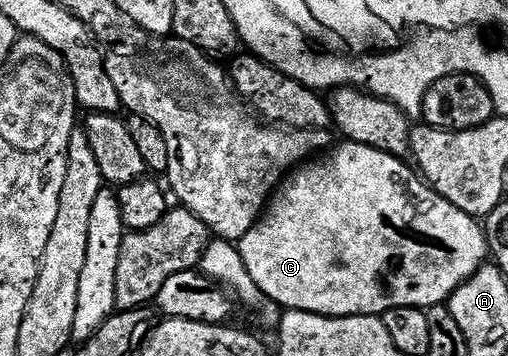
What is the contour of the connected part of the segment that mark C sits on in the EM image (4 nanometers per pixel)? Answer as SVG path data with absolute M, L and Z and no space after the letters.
M347 141L341 142L341 144L341 147L333 146L323 157L313 158L311 161L297 166L276 188L264 209L264 214L239 239L238 250L245 263L246 272L250 273L250 277L253 278L263 298L271 301L280 309L305 311L306 313L326 315L330 318L346 318L348 315L383 316L384 312L399 307L427 309L447 304L448 298L479 267L485 266L486 260L489 258L488 237L484 233L483 226L471 215L462 213L462 209L450 205L450 201L442 198L437 191L432 190L403 158L379 151L370 145L358 145Z

